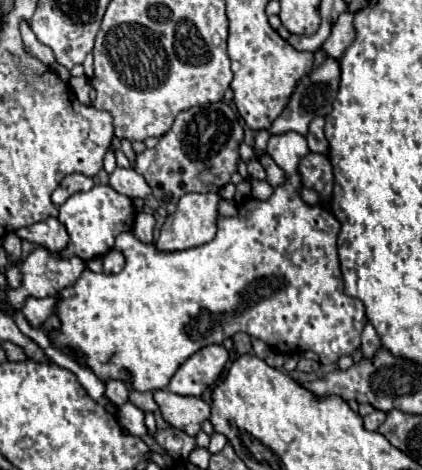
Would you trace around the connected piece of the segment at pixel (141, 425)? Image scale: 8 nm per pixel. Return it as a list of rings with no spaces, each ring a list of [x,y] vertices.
[[[125,402],[119,412],[117,412],[117,422],[119,426],[133,434],[133,436],[145,436],[147,434],[147,428],[145,428],[145,422],[143,422],[143,412],[131,404],[131,402]]]

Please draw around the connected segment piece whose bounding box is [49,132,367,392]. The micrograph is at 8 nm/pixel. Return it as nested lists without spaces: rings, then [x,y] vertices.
[[[283,132],[283,134],[277,134],[277,136],[271,136],[269,138],[267,152],[285,170],[287,178],[295,178],[295,180],[287,180],[285,184],[277,186],[275,192],[271,194],[271,198],[265,200],[265,202],[251,198],[251,200],[247,200],[245,204],[239,206],[239,212],[235,216],[219,216],[217,218],[217,236],[215,236],[213,242],[209,242],[205,246],[197,246],[197,248],[189,248],[189,250],[181,250],[181,252],[159,252],[153,244],[143,244],[143,242],[139,242],[129,232],[129,254],[127,254],[125,268],[119,274],[103,274],[103,272],[95,274],[91,270],[85,270],[75,286],[63,290],[61,300],[59,300],[59,306],[57,306],[57,314],[59,314],[59,320],[61,320],[61,330],[49,334],[49,338],[53,340],[53,344],[57,348],[61,348],[63,352],[69,352],[67,350],[69,346],[77,346],[85,354],[85,360],[81,360],[81,362],[85,366],[89,366],[101,380],[107,380],[107,378],[123,380],[125,384],[129,384],[131,388],[135,388],[139,392],[145,392],[145,390],[165,390],[167,384],[169,384],[169,380],[177,372],[177,368],[191,354],[195,354],[197,350],[201,350],[201,348],[205,348],[209,344],[221,344],[225,338],[233,338],[237,332],[245,332],[251,338],[263,340],[271,350],[275,350],[279,354],[297,354],[301,350],[313,350],[321,358],[323,364],[333,364],[341,356],[355,354],[361,348],[361,332],[363,332],[363,328],[367,324],[367,316],[365,316],[363,302],[357,300],[357,298],[351,298],[351,296],[347,296],[343,292],[343,280],[341,280],[339,256],[337,256],[337,234],[339,234],[341,224],[337,222],[337,218],[325,206],[319,206],[319,204],[309,206],[309,204],[305,204],[301,200],[301,196],[297,192],[299,190],[299,184],[301,184],[297,166],[299,166],[299,160],[305,154],[309,154],[307,140],[305,140],[305,136],[301,136],[297,132]]]

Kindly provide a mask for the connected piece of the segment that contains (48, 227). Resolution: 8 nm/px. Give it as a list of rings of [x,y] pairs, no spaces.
[[[47,218],[43,222],[19,228],[15,234],[21,240],[29,240],[29,242],[39,244],[43,248],[47,246],[51,252],[61,252],[69,242],[69,234],[67,234],[65,226],[55,218]]]

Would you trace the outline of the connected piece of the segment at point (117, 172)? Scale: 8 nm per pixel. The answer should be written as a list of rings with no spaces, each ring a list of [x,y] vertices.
[[[115,168],[109,176],[109,186],[129,198],[145,198],[151,194],[149,184],[133,168]]]

